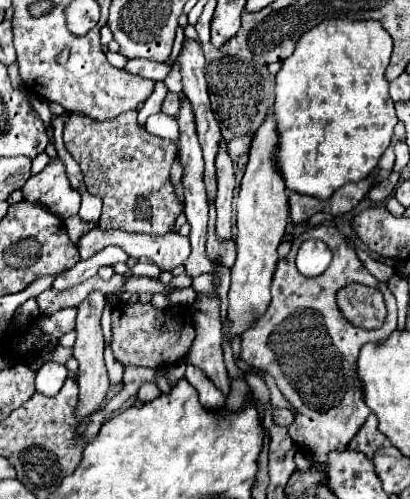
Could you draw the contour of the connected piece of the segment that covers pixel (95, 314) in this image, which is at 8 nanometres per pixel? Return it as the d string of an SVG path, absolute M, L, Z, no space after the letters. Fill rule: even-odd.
M91 293L83 303L77 305L77 341L73 345L73 357L79 361L79 375L77 375L77 383L79 383L79 405L77 405L77 417L81 421L85 421L91 413L95 413L107 395L109 389L109 377L107 377L107 369L105 369L105 361L103 361L103 333L101 333L101 313L105 307L105 295L103 293Z

